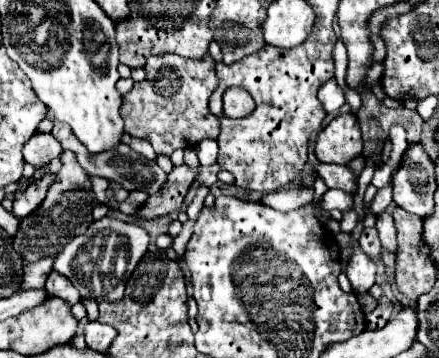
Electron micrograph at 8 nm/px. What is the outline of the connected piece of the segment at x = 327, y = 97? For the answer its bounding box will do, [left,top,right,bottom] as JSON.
[319,80,345,112]

